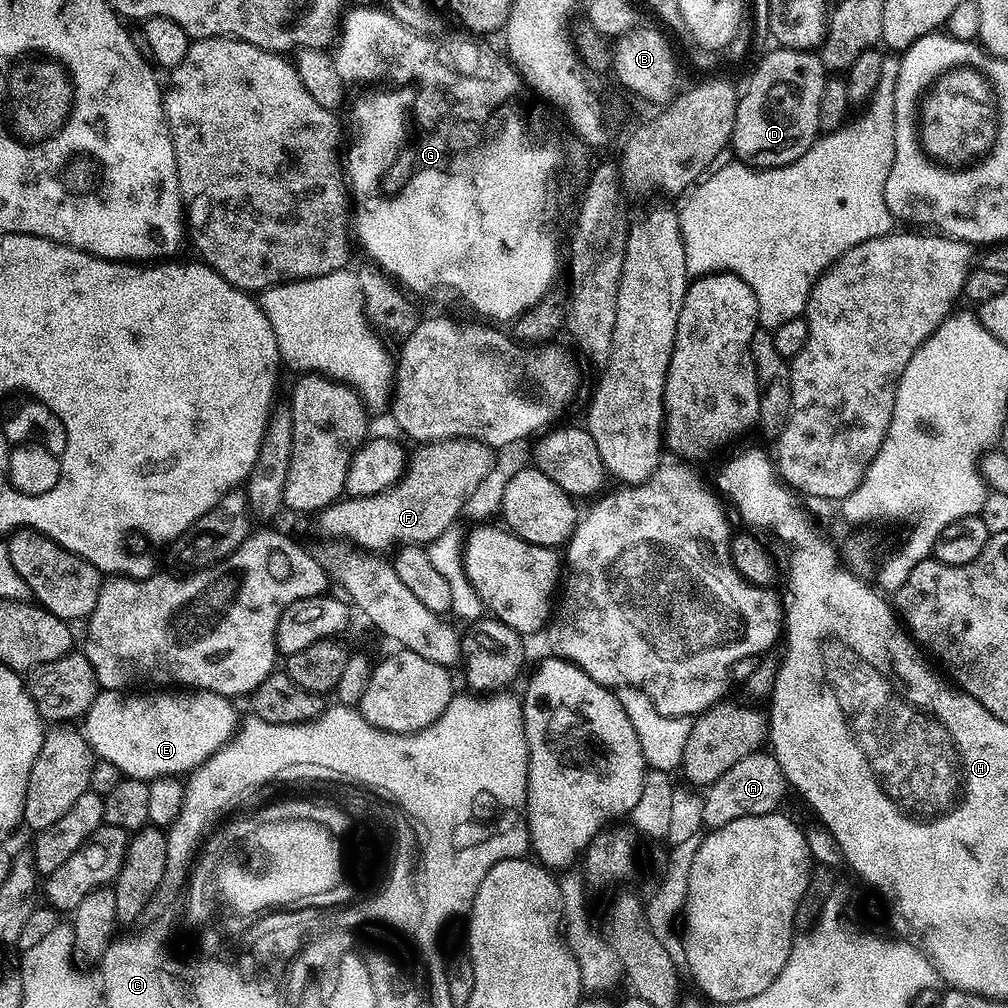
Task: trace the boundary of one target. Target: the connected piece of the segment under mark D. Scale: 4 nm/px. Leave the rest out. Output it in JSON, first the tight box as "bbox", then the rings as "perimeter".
{"bbox":[730,47,826,168],"perimeter":[[[773,47],[773,52],[768,52],[760,60],[760,65],[752,72],[752,77],[748,80],[748,89],[739,93],[736,102],[736,121],[734,122],[734,130],[730,141],[731,151],[736,151],[735,159],[739,163],[749,165],[753,168],[781,168],[790,162],[794,162],[802,154],[806,154],[806,150],[810,150],[810,146],[818,138],[820,132],[820,119],[818,118],[818,106],[822,102],[822,90],[826,79],[826,69],[820,61],[819,55],[815,51],[800,51],[798,49],[790,49],[784,47]]]}

